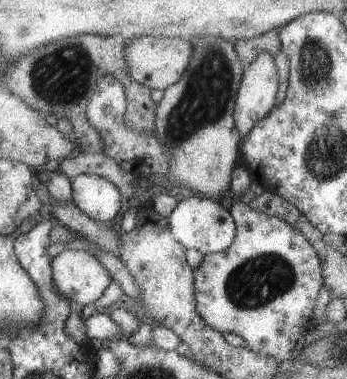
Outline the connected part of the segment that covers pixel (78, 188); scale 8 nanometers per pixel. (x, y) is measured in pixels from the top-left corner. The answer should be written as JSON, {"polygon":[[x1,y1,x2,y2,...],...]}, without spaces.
{"polygon":[[96,174,72,179,73,202,94,221,112,221,122,209,122,193,115,183]]}

